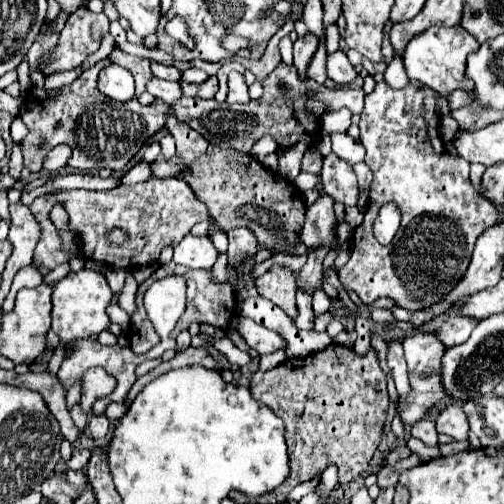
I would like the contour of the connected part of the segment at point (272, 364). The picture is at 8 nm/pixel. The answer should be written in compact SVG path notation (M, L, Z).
M285 351L259 355L259 371L269 371L269 369L275 369L275 367L277 367L277 365L281 365L283 361L285 361Z

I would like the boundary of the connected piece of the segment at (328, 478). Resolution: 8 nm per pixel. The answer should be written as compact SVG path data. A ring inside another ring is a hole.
M330 465L321 476L321 483L316 487L319 493L328 494L338 484L338 468Z

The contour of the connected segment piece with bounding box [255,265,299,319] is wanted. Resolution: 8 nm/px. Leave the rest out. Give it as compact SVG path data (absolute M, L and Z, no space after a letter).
M281 265L271 267L263 277L259 277L255 281L255 287L261 297L279 305L291 319L295 319L299 315L297 301L295 301L297 283L295 283L295 275L289 267L281 267Z

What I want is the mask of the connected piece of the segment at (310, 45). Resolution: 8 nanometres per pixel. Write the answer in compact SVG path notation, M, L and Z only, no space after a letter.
M307 33L303 37L297 37L297 41L293 43L293 63L295 63L297 71L301 73L301 77L307 77L305 69L307 69L315 51L317 51L315 33Z

